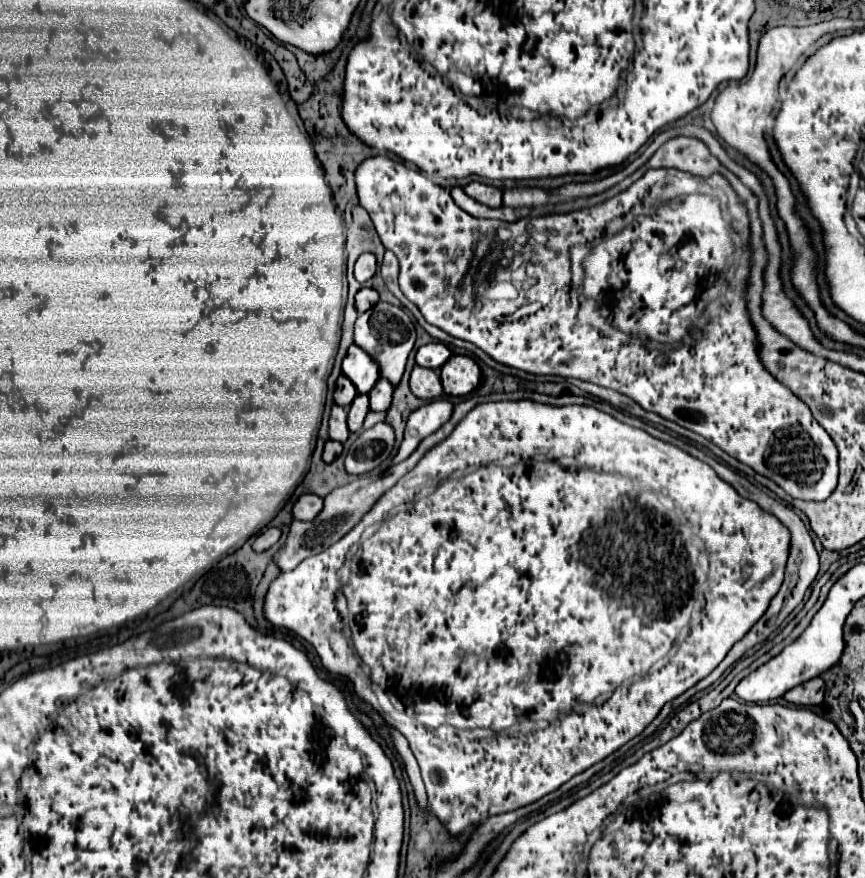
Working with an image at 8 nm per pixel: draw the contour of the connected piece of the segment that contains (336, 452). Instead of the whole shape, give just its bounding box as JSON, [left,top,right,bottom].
[322,440,342,462]

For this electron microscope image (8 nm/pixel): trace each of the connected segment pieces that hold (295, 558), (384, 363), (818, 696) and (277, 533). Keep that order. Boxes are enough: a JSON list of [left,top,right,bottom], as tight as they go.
[[276,398,480,572],[354,302,416,386],[784,678,824,706],[254,528,282,552]]

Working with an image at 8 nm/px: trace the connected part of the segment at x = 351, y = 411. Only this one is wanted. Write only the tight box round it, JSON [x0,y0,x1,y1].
[348,394,370,432]

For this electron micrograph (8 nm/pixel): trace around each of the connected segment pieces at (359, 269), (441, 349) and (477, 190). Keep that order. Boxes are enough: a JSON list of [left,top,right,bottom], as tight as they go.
[[354,254,376,284],[416,342,452,370],[464,182,502,208]]

